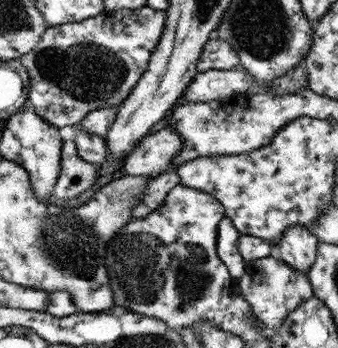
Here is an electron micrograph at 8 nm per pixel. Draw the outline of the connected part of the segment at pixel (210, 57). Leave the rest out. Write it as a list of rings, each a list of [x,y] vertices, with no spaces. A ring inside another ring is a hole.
[[[215,36],[208,40],[198,63],[198,71],[240,68],[240,57],[231,43]]]

